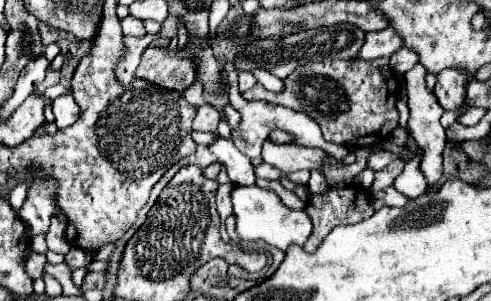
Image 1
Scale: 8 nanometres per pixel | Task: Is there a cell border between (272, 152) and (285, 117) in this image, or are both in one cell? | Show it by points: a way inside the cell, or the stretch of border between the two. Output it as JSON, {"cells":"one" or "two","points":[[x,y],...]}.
{"cells":"two","points":[[261,157],[263,142],[265,142],[266,139],[268,139]]}

